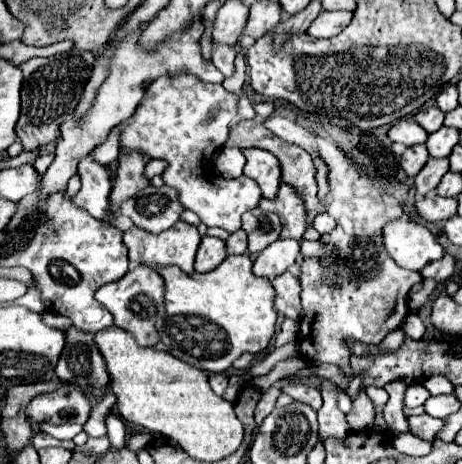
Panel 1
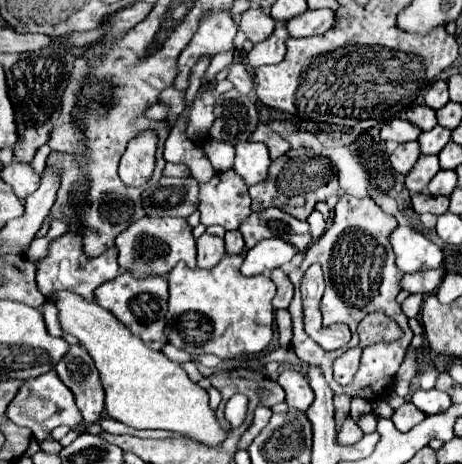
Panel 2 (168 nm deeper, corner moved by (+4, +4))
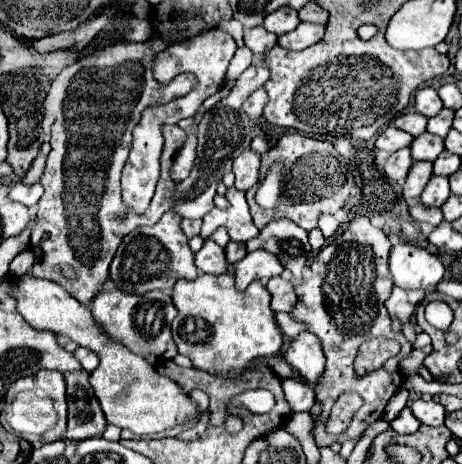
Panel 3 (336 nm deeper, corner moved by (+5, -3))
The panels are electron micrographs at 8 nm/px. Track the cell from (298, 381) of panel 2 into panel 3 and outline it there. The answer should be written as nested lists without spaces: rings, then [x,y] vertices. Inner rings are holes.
[[[286,378],[286,380],[282,380],[282,388],[284,388],[286,400],[288,400],[292,412],[306,412],[312,408],[314,390],[306,382],[302,382],[298,378]]]

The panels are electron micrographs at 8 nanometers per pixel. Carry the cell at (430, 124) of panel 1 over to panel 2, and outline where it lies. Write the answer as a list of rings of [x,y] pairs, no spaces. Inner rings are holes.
[[[413,105],[407,109],[407,121],[411,121],[413,125],[417,125],[421,131],[429,131],[437,125],[437,117],[435,111],[427,105]]]

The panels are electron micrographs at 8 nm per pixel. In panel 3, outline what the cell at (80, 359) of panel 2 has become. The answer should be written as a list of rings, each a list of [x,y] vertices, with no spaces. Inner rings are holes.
[[[64,372],[66,396],[68,396],[68,430],[66,440],[80,442],[86,438],[102,436],[106,428],[104,412],[88,382],[88,372]]]

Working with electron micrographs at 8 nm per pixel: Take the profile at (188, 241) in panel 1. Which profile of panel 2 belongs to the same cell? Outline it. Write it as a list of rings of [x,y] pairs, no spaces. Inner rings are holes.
[[[143,217],[135,223],[131,223],[117,239],[115,247],[119,251],[117,263],[121,269],[129,271],[133,277],[149,277],[149,275],[161,275],[167,277],[167,273],[179,263],[185,261],[191,269],[197,267],[196,240],[193,239],[191,227],[187,219],[173,219],[173,217]]]

